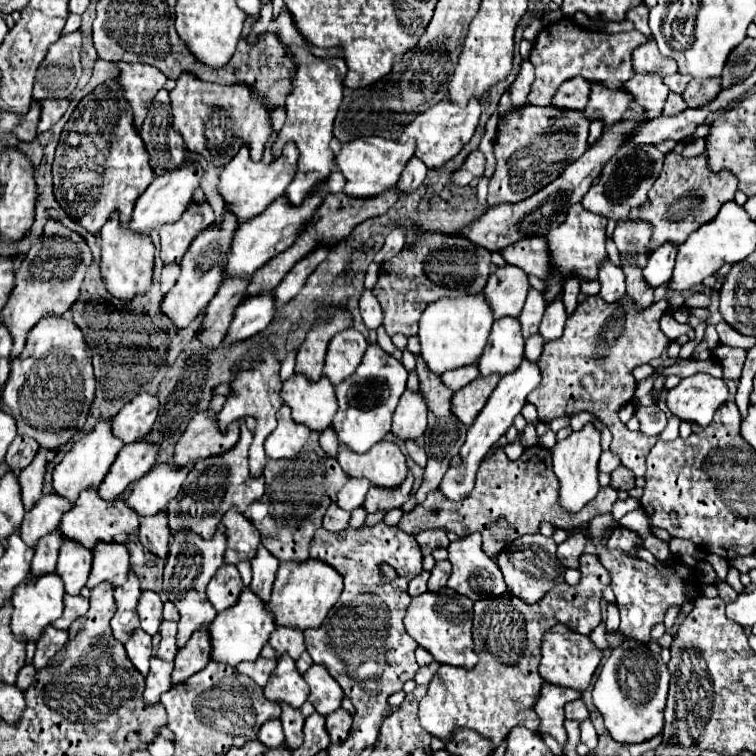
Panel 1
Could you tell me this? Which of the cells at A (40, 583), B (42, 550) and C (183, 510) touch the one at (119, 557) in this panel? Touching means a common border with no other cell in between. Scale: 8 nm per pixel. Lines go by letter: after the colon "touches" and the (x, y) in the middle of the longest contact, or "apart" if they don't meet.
A: apart
B: apart
C: apart

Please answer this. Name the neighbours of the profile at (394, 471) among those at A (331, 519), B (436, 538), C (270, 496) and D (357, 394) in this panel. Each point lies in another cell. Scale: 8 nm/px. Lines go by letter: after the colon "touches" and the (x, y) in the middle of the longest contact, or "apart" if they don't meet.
A: apart
B: apart
C: touches (344, 470)
D: touches (362, 452)

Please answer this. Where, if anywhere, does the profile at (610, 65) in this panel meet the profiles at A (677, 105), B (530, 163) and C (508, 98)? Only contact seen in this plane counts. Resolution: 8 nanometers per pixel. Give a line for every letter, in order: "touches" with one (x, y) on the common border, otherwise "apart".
A: apart
B: touches (538, 105)
C: touches (533, 79)

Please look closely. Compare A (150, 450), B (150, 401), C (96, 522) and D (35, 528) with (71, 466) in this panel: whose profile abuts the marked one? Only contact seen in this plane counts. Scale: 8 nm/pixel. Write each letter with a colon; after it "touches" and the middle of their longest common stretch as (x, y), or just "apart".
A: touches (111, 465)
B: touches (114, 434)
C: touches (84, 490)
D: touches (63, 497)

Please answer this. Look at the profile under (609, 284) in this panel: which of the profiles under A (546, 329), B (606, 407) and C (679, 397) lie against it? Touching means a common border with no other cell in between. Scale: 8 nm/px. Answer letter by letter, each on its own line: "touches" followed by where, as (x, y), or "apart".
A: apart
B: touches (609, 301)
C: apart

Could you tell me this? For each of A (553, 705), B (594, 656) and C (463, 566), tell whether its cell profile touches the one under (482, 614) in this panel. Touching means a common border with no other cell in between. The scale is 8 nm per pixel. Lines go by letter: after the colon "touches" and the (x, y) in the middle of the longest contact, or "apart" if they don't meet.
A: touches (534, 708)
B: touches (543, 637)
C: touches (490, 596)

